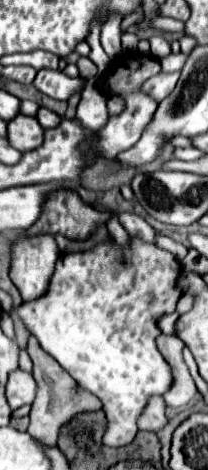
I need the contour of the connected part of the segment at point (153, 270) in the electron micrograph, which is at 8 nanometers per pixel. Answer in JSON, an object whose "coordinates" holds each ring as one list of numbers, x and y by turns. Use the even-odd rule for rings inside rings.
{"coordinates":[[113,238,99,242,87,252,61,252,49,290,33,302,23,302,17,313,31,334,37,336,41,348,51,354,71,378,87,392,95,394,107,418,107,430,103,434,105,446,125,446,133,442,137,432,137,418,153,394,163,394,171,386,171,368,159,354,155,338,161,334,157,320,161,312,175,312,175,304,181,298,179,288,181,264,167,250,159,250,151,242,129,238,125,246,119,246]]}

